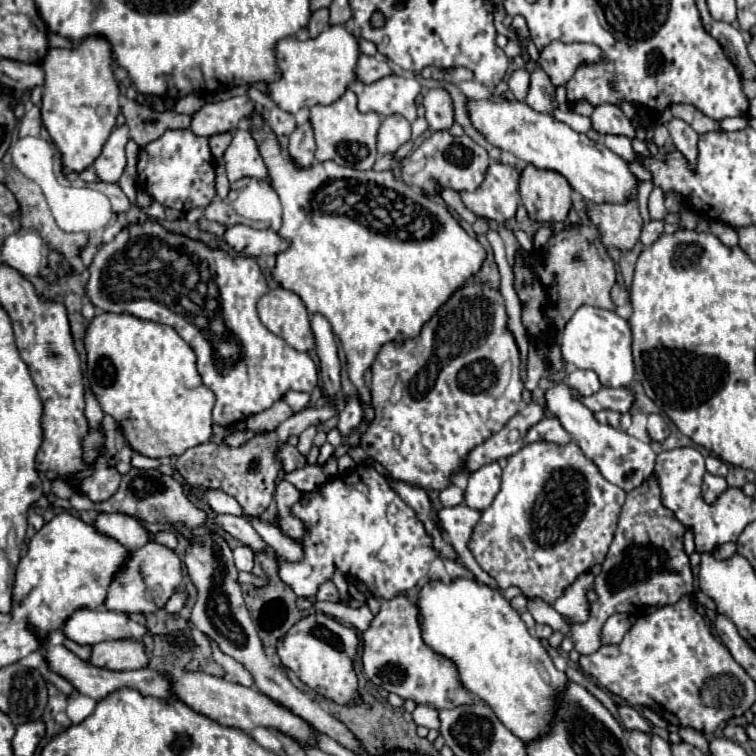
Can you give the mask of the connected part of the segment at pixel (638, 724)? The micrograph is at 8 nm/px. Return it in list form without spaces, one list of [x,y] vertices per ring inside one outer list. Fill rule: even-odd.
[[[618,704],[618,714],[620,714],[620,720],[622,720],[622,724],[624,724],[626,730],[642,730],[642,732],[650,734],[648,720],[644,720],[632,706]]]

